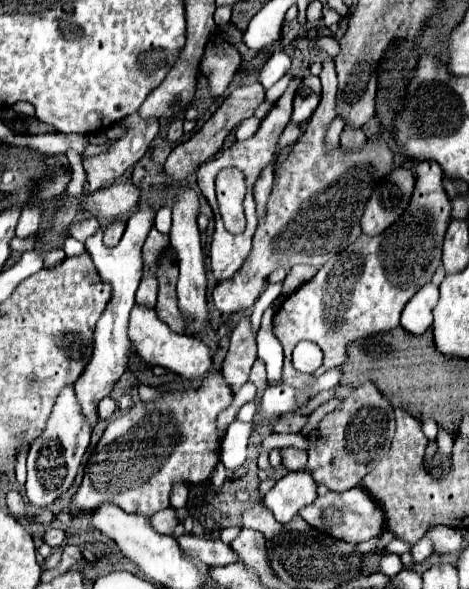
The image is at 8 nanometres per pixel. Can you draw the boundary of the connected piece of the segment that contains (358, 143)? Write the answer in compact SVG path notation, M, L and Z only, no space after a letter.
M346 125L342 135L340 135L340 143L346 149L360 149L364 145L364 141L366 141L366 135L364 135L364 131L360 127Z

